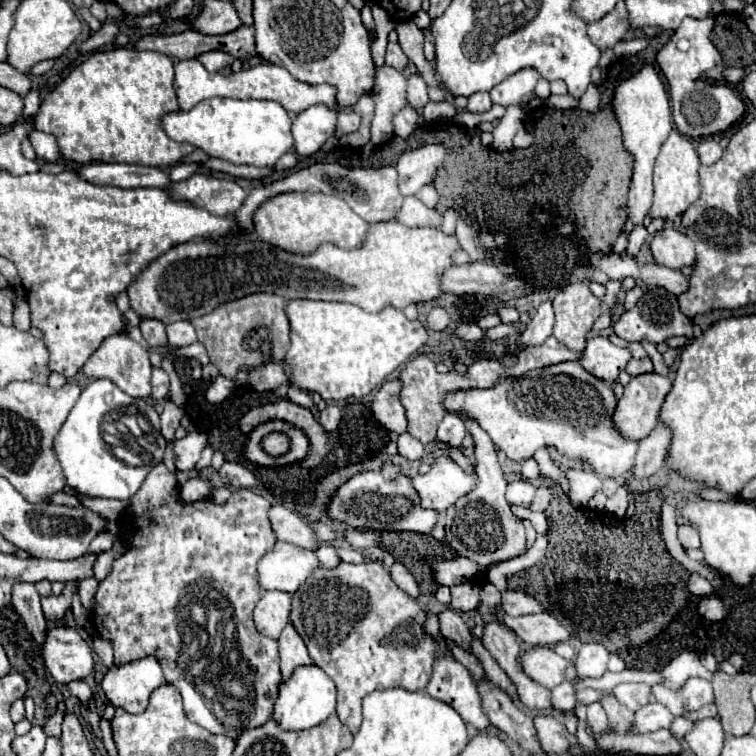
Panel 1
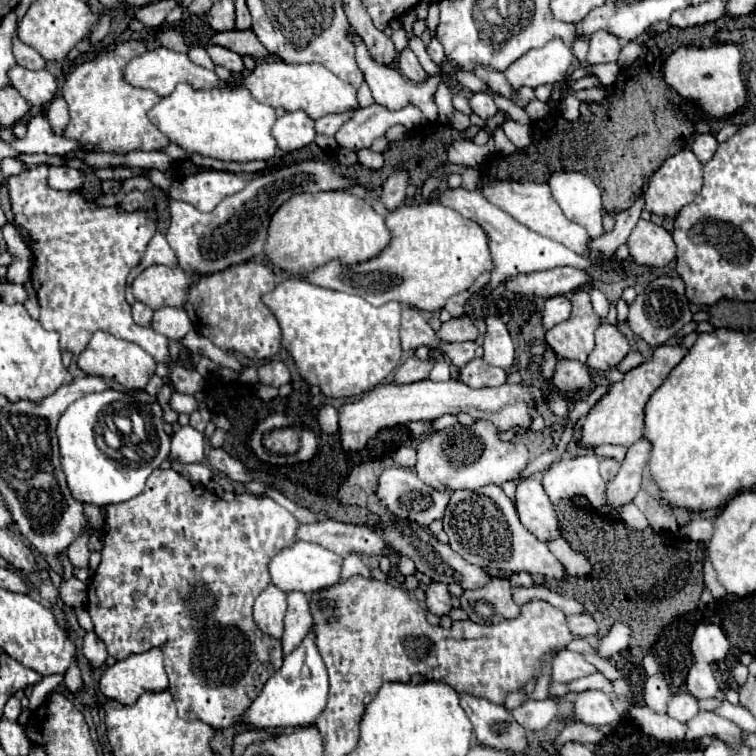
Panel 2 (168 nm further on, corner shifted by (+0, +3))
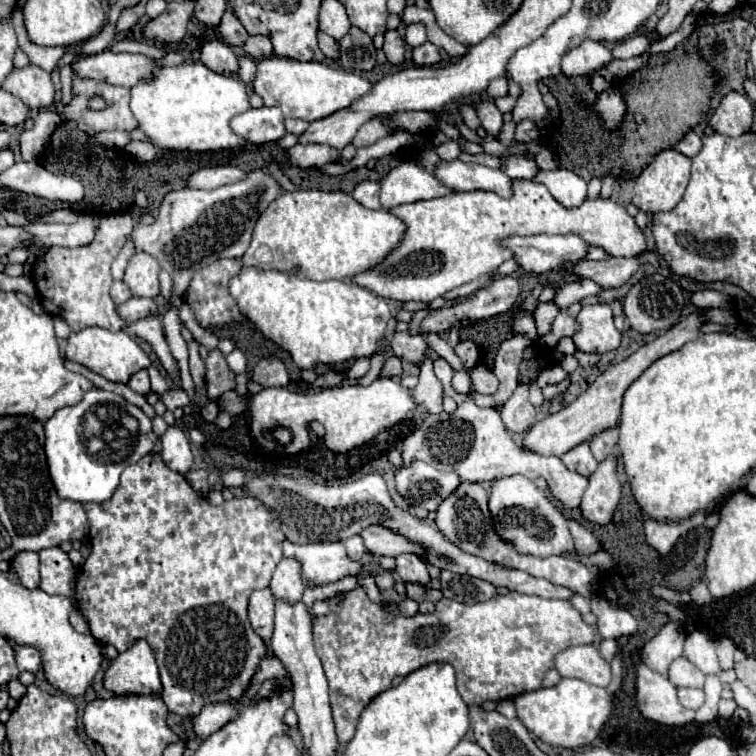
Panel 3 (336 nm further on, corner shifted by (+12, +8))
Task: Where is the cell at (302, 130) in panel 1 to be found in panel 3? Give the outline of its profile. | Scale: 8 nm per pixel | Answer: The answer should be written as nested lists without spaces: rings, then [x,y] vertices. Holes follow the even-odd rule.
[[[250,108],[244,114],[238,114],[230,122],[232,130],[244,136],[252,144],[276,142],[288,132],[284,130],[284,114],[280,108]]]

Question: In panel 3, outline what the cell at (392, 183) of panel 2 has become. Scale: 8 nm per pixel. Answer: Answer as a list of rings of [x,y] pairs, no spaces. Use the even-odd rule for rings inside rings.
[[[360,182],[354,190],[354,200],[358,200],[364,208],[370,208],[370,210],[380,210],[380,182]]]

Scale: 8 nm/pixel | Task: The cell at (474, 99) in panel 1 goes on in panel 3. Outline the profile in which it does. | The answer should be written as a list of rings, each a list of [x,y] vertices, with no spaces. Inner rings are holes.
[[[480,100],[478,104],[474,104],[474,110],[476,110],[476,114],[478,114],[480,122],[482,122],[482,128],[488,134],[496,136],[500,132],[500,128],[502,128],[502,114],[500,114],[500,110],[490,100]]]

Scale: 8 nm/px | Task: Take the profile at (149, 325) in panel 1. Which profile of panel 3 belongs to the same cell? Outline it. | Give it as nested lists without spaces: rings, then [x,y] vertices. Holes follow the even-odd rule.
[[[114,282],[110,288],[110,296],[116,306],[120,306],[120,302],[128,302],[128,298],[132,298],[132,294],[124,282]]]

